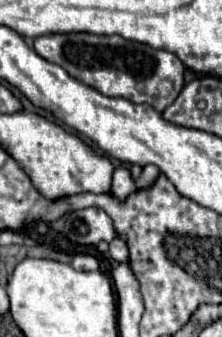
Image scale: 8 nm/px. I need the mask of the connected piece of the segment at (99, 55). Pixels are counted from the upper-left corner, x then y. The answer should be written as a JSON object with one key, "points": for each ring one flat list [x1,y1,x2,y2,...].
{"points":[[59,33,59,35,41,35,35,39,35,51,43,59,63,67,73,79,79,79,81,83,87,83,89,87,95,87,107,97,125,97,133,103,147,103,155,107,157,111,163,111,167,105,171,105,179,91,183,89,183,73,185,65,179,61,179,57,171,51,159,51,143,43,135,43,129,39,123,39,119,35,91,35,91,33]]}

